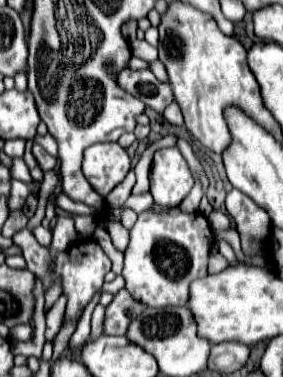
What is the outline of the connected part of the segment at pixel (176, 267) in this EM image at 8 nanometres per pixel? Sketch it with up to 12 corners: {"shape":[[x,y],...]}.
{"shape":[[142,212],[124,252],[140,302],[186,306],[208,276],[202,214]]}

